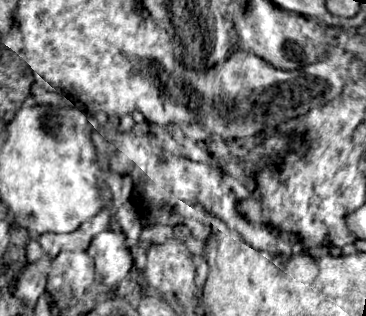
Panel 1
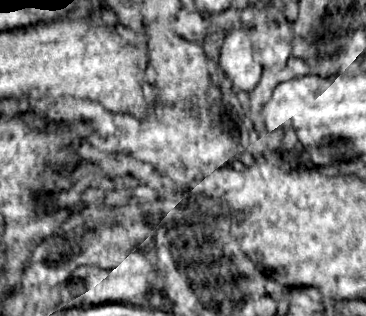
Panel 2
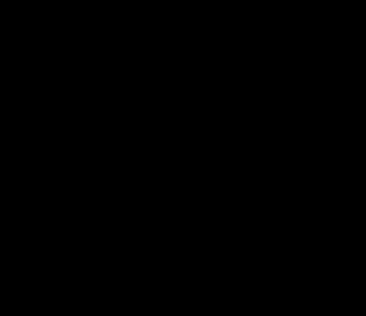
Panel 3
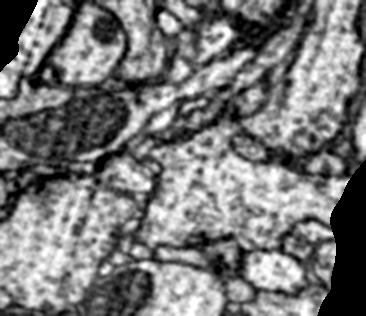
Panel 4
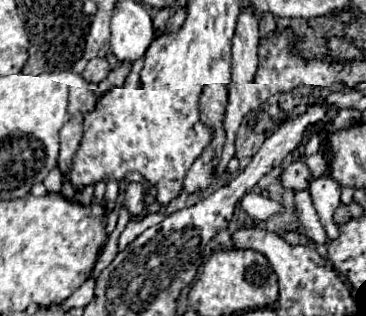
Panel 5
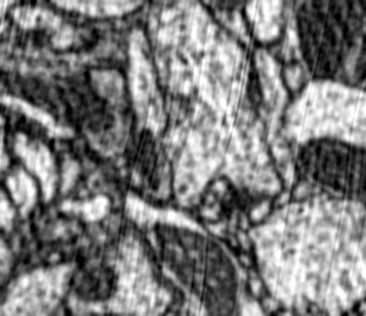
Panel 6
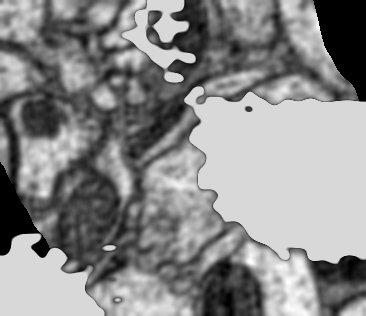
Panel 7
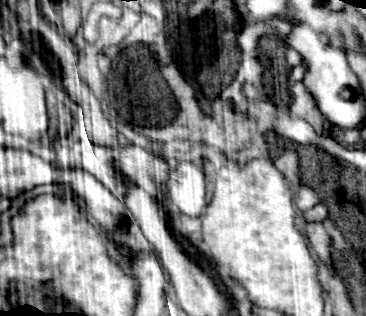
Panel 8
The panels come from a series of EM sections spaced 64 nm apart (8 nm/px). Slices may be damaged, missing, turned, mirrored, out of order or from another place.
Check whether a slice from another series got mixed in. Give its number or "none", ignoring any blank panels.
8

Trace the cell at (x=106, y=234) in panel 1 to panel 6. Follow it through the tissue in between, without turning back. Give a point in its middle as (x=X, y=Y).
(x=264, y=11)

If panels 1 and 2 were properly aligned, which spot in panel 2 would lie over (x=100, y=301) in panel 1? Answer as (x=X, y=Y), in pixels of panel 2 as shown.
(x=237, y=21)

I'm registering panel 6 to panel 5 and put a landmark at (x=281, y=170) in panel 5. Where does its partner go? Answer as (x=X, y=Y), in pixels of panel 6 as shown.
(x=71, y=164)

